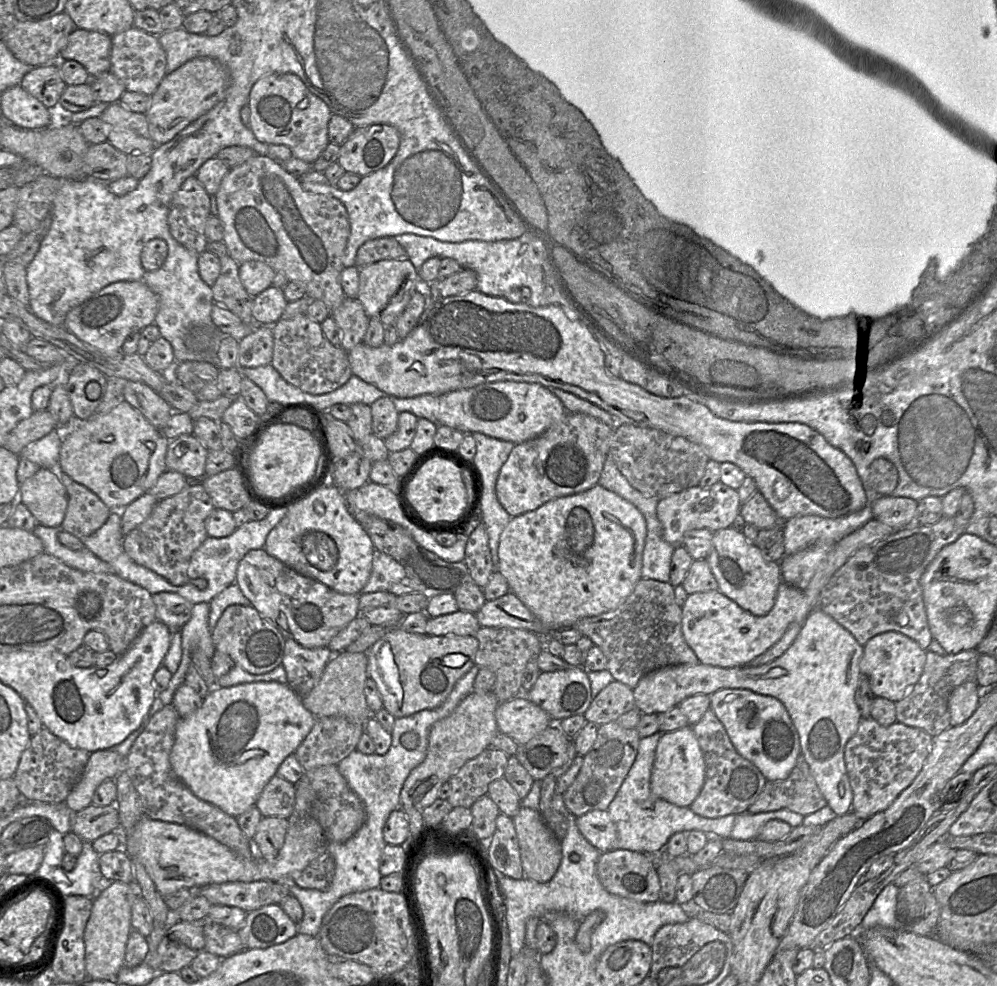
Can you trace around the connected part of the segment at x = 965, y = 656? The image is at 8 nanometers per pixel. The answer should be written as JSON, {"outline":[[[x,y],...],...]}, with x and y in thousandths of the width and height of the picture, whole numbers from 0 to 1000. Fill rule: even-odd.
{"outline":[[[979,657],[948,664],[930,659],[922,691],[906,709],[898,712],[899,730],[913,737],[923,738],[935,747],[954,737],[952,707],[956,700],[967,692],[979,692],[982,665],[983,661]]]}

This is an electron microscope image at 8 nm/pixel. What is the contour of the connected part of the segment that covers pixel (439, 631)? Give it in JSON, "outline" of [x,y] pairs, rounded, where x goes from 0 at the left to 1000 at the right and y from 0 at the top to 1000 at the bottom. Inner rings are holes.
{"outline":[[[458,619],[457,621],[430,626],[427,643],[434,645],[456,644],[475,645],[482,637],[477,622]]]}

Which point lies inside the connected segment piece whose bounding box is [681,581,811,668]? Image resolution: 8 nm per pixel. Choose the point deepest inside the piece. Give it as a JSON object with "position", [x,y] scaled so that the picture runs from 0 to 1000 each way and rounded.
{"position":[722,642]}

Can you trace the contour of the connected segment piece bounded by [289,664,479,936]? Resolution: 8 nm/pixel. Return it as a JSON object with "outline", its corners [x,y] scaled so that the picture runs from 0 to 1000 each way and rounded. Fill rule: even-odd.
{"outline":[[[476,673],[458,691],[451,705],[442,716],[422,720],[407,727],[396,728],[392,742],[393,754],[387,765],[374,764],[367,766],[355,761],[338,775],[340,784],[346,789],[351,800],[364,813],[367,831],[362,840],[348,853],[329,855],[328,864],[336,872],[336,885],[329,903],[304,902],[295,896],[290,898],[291,908],[300,914],[304,922],[304,931],[298,938],[299,946],[318,949],[324,930],[342,910],[381,899],[383,888],[380,883],[380,873],[387,857],[384,851],[384,839],[391,825],[402,818],[401,803],[408,787],[427,768],[431,738],[436,732],[450,726],[459,714],[474,702],[479,681],[480,676]],[[409,742],[419,745],[420,753],[415,761],[408,761],[402,755],[403,745]]]}

